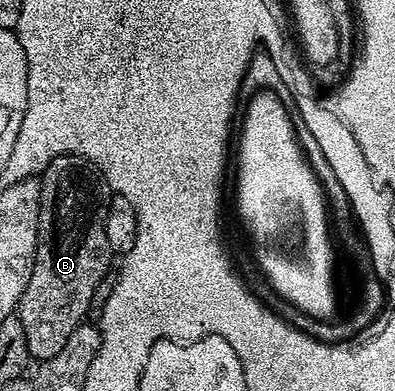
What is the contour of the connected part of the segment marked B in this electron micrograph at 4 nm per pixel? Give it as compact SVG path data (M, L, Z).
M69 155L53 158L53 162L49 162L41 174L37 254L33 274L29 274L29 286L25 286L17 309L21 330L25 330L25 342L29 342L29 354L35 362L48 360L53 358L53 354L58 354L61 346L65 346L65 338L69 338L69 334L73 334L73 330L77 330L77 326L88 319L87 311L95 300L95 291L106 278L107 267L113 259L111 247L105 238L107 200L95 196L96 177L87 176L86 171L88 169L81 163L80 157Z

